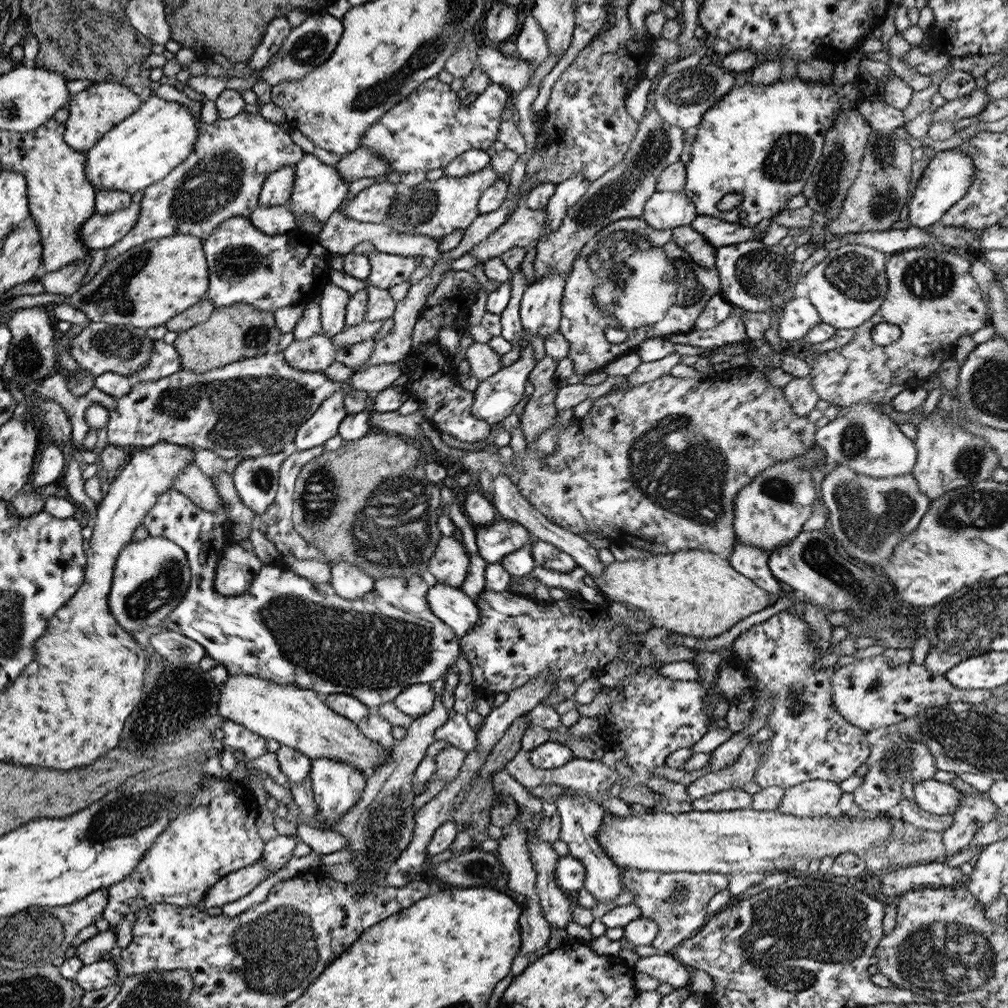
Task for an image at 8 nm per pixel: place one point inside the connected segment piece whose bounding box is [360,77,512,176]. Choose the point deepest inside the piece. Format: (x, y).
(425, 131)

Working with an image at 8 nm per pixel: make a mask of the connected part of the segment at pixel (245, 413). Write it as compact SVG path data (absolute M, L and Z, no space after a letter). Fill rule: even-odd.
M282 352L244 358L208 372L180 370L160 380L133 382L132 390L126 396L115 398L116 404L108 411L108 423L105 426L107 442L117 447L133 446L139 449L158 441L168 441L205 448L222 458L240 456L244 459L276 454L282 452L286 444L294 442L301 425L317 412L330 395L336 395L336 391L345 396L356 390L351 387L350 379L331 380L324 372L308 372L288 366Z

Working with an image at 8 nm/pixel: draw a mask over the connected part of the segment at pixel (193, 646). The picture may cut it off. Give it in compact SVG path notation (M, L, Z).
M163 630L150 636L150 644L156 653L168 662L183 661L190 664L199 663L208 653L202 645L178 632Z

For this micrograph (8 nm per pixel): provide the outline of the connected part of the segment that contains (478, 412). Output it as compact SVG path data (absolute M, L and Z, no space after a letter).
M529 346L529 348L523 348L522 357L513 365L502 367L496 374L480 381L477 388L473 391L474 398L470 414L476 420L480 420L491 427L510 416L518 402L524 398L524 392L526 392L524 386L526 386L526 380L529 380L529 374L534 370L535 364L534 351L532 346Z

